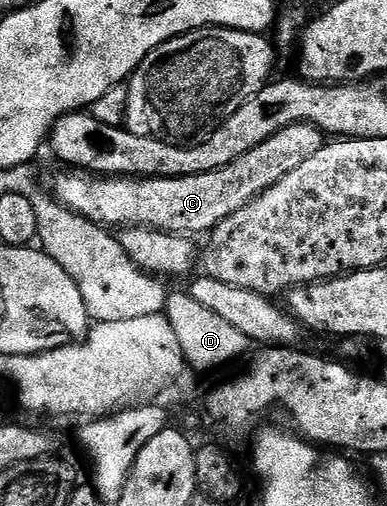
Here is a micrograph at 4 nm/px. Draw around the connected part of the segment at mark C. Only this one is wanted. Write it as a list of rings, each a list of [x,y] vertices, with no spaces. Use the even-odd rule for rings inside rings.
[[[294,124],[268,138],[268,142],[262,142],[256,146],[256,150],[248,150],[236,162],[224,166],[220,170],[212,170],[208,174],[196,174],[184,178],[168,178],[167,180],[148,180],[145,178],[99,178],[94,174],[70,174],[74,176],[62,176],[54,184],[53,195],[58,203],[69,208],[76,215],[90,220],[92,223],[105,226],[107,229],[126,230],[131,226],[139,229],[154,229],[157,232],[177,233],[183,237],[193,237],[193,232],[209,234],[216,225],[224,222],[236,210],[240,210],[256,199],[262,192],[276,186],[278,182],[292,170],[304,166],[308,158],[312,158],[324,147],[324,134],[313,124]]]

